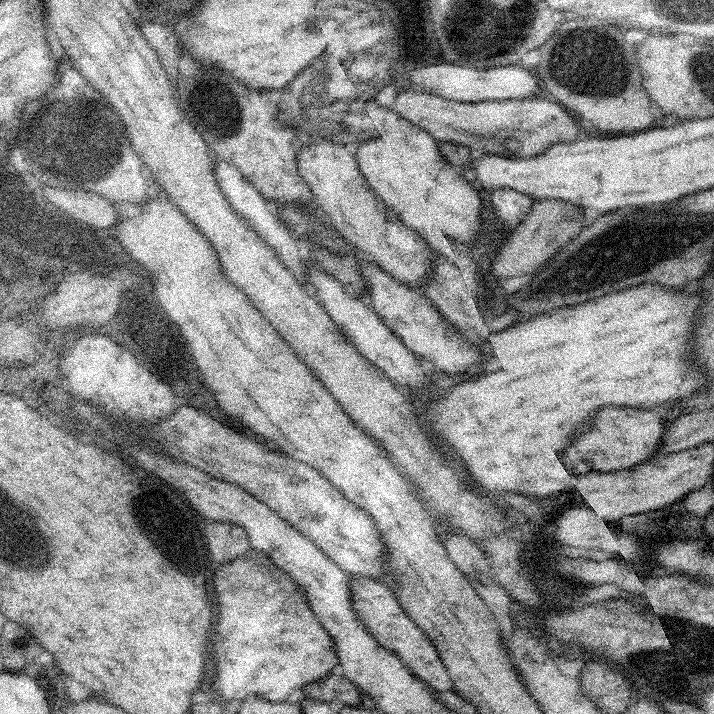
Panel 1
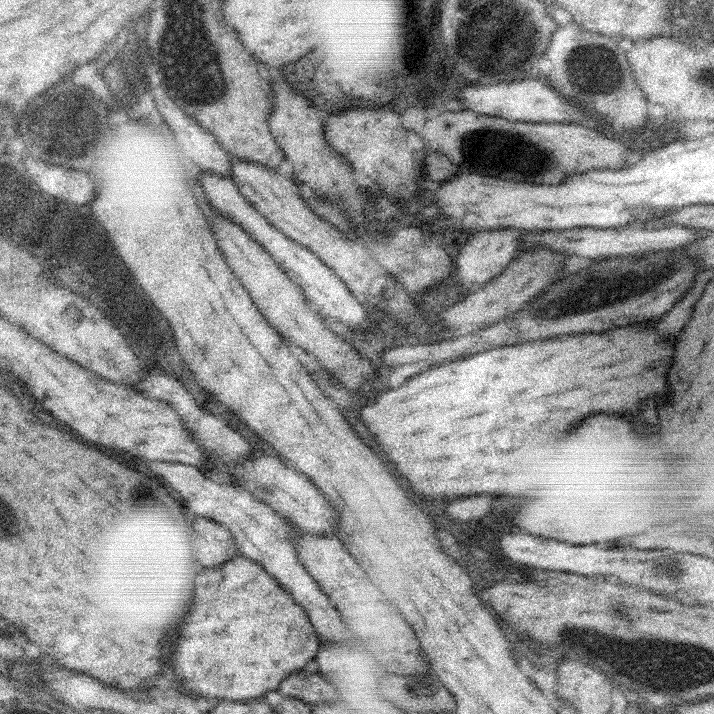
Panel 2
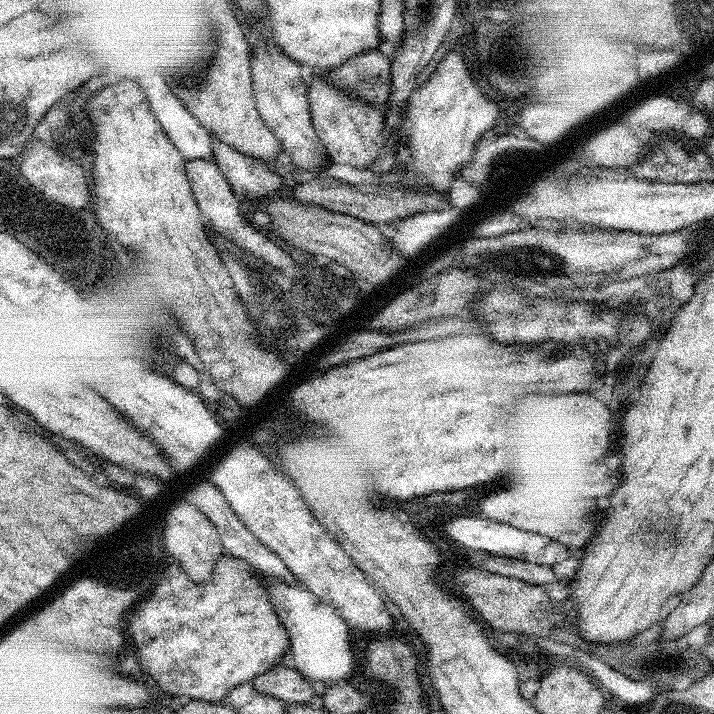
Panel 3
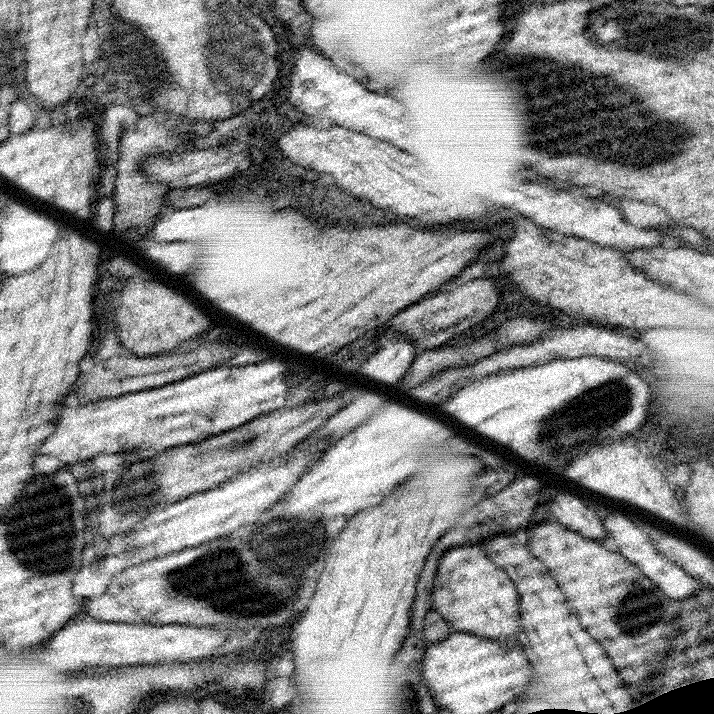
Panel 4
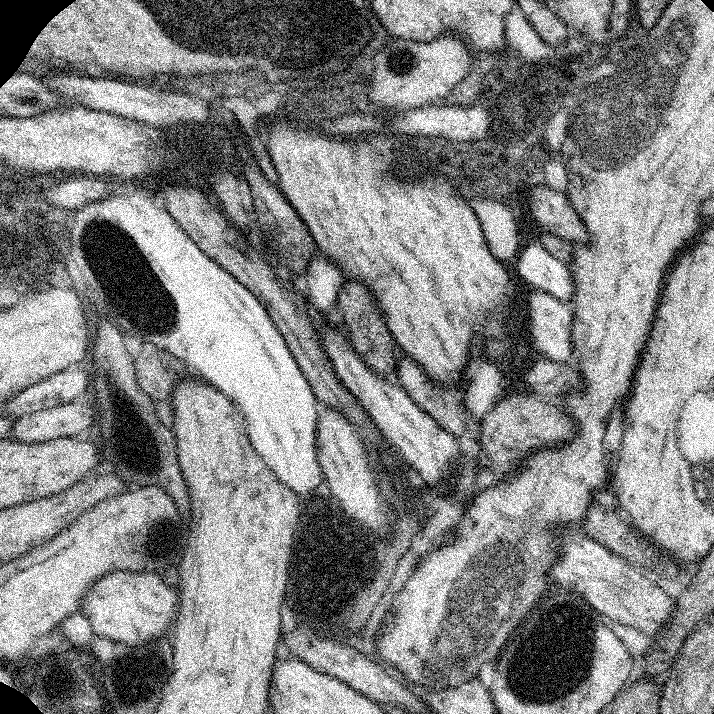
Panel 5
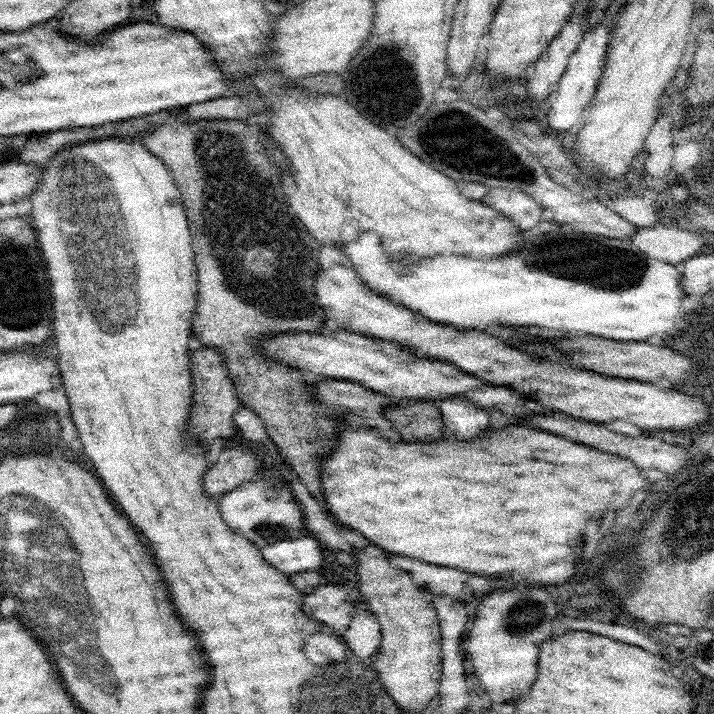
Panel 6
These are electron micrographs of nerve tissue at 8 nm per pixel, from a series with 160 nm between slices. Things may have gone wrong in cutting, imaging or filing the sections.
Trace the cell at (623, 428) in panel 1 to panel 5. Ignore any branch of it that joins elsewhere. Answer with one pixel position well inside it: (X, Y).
(518, 425)

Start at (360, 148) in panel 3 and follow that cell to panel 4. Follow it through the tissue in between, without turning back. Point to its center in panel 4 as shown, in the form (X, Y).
(472, 594)

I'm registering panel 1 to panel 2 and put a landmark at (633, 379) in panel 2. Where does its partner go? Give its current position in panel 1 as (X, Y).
(624, 363)

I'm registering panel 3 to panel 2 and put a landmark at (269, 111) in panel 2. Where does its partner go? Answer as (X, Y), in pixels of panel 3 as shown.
(277, 121)

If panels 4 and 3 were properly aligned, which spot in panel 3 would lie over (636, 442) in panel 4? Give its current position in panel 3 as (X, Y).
(107, 225)

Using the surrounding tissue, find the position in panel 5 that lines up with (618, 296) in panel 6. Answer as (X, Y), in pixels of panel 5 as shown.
(124, 221)

